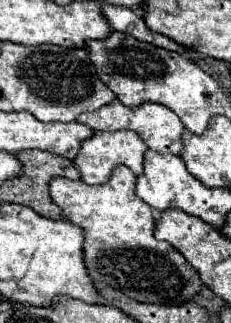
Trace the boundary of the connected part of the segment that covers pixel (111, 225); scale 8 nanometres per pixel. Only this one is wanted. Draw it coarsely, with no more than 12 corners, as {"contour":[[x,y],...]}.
{"contour":[[117,166],[99,186],[53,178],[95,282],[185,304],[203,282]]}

